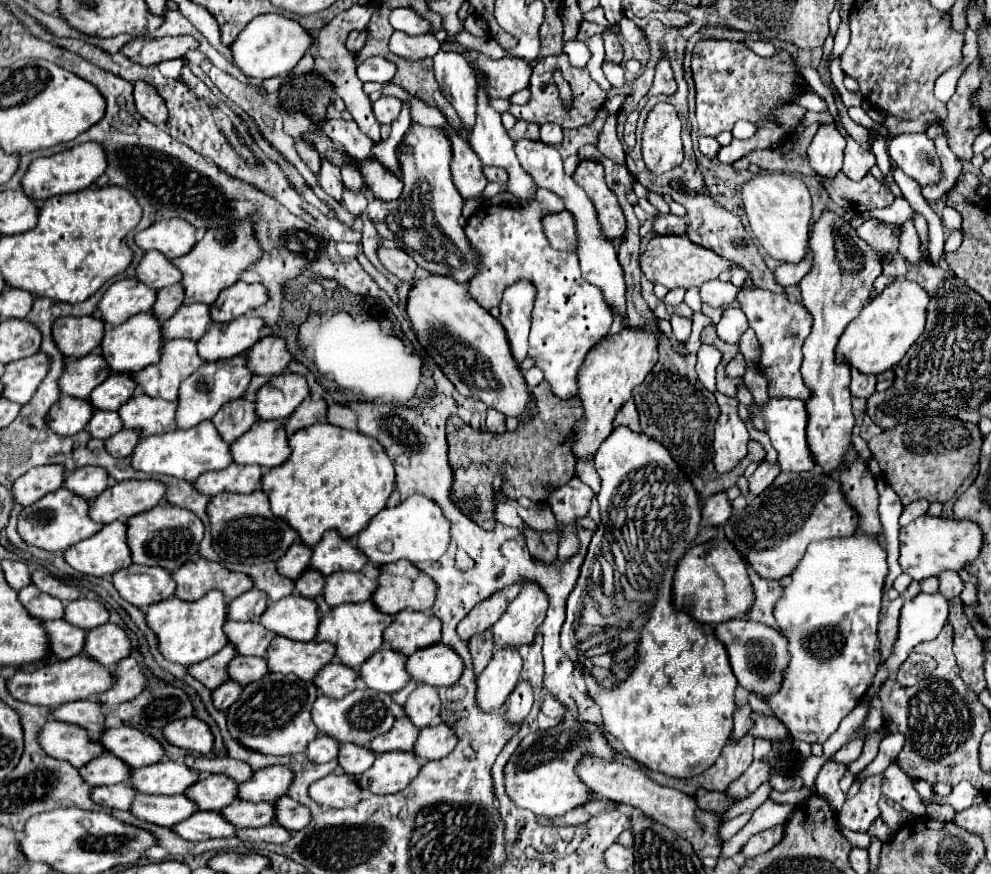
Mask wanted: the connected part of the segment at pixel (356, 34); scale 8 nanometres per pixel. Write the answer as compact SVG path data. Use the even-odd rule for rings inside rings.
M351 31L347 37L347 49L355 53L361 49L361 45L365 45L365 31Z

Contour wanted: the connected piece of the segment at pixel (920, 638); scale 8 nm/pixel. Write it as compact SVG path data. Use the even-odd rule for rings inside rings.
M919 593L917 597L913 597L911 601L907 601L907 603L903 605L895 651L893 651L893 655L883 663L883 667L877 671L873 685L869 687L869 691L867 691L867 695L865 695L867 701L871 701L873 695L877 695L877 691L879 691L881 685L885 683L889 671L899 669L899 665L909 657L909 653L913 651L915 645L919 645L919 643L923 643L923 641L931 641L931 639L935 639L935 637L939 635L939 631L943 629L943 625L945 625L945 621L947 621L947 609L949 609L949 603L947 603L947 599L945 599L941 593L931 593L931 595L929 595L929 593Z

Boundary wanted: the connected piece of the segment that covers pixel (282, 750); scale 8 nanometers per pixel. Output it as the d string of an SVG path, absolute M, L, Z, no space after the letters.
M267 673L255 683L249 683L239 699L225 711L227 729L243 747L265 755L293 755L305 751L307 743L319 733L311 721L311 705L317 699L317 687L301 681L295 675Z

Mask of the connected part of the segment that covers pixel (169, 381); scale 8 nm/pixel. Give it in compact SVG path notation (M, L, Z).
M191 339L165 341L161 347L159 363L133 373L133 381L149 397L175 401L179 383L187 379L187 375L197 371L201 363L205 361L197 355L197 345Z

